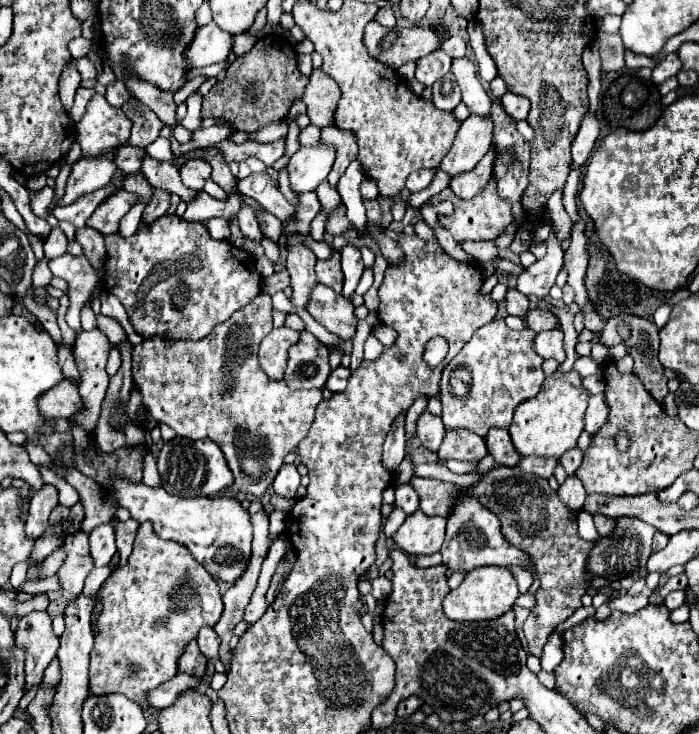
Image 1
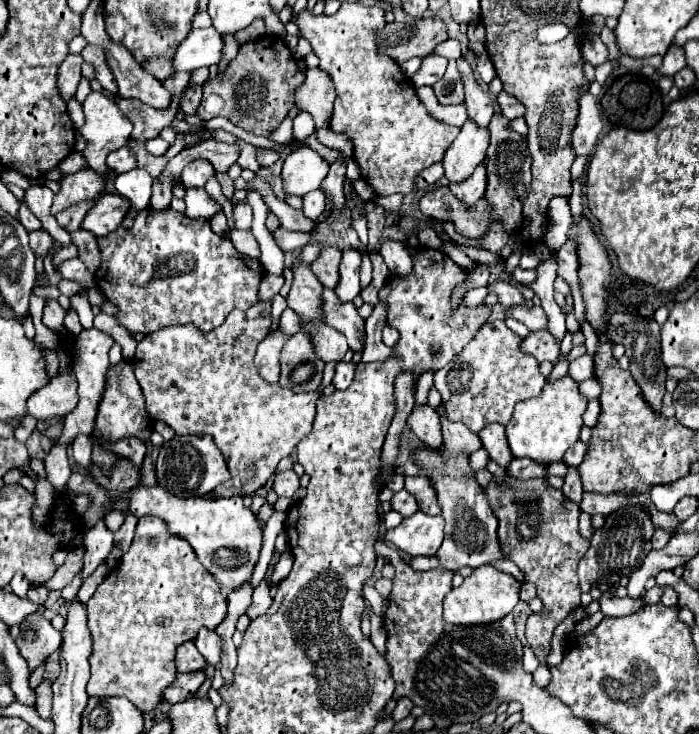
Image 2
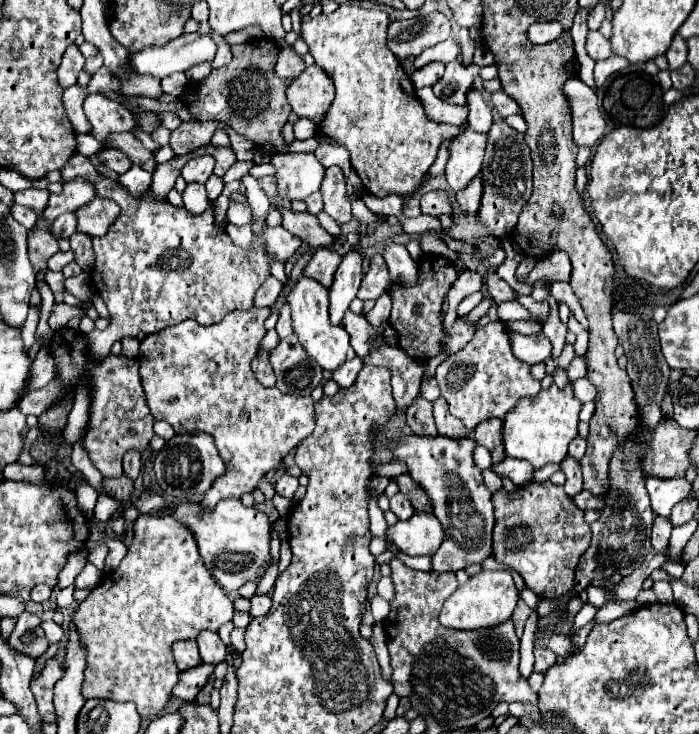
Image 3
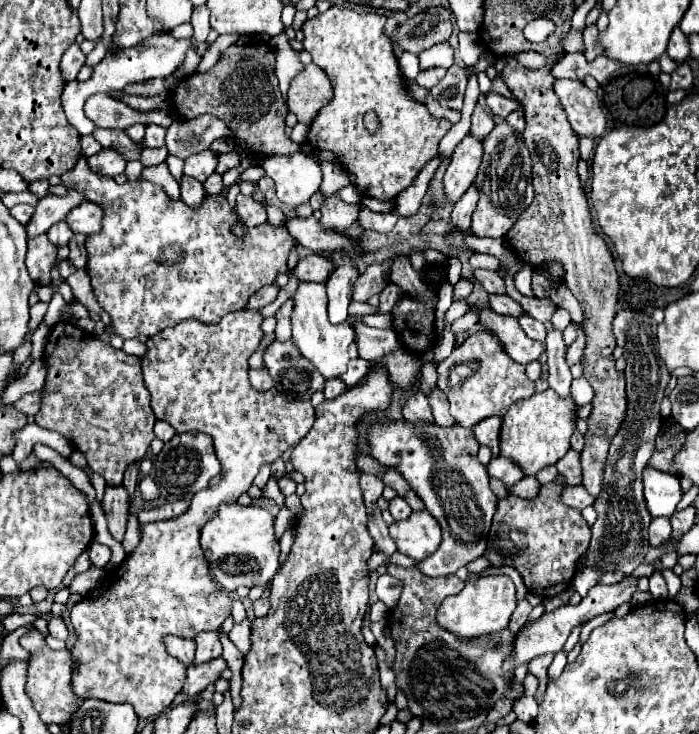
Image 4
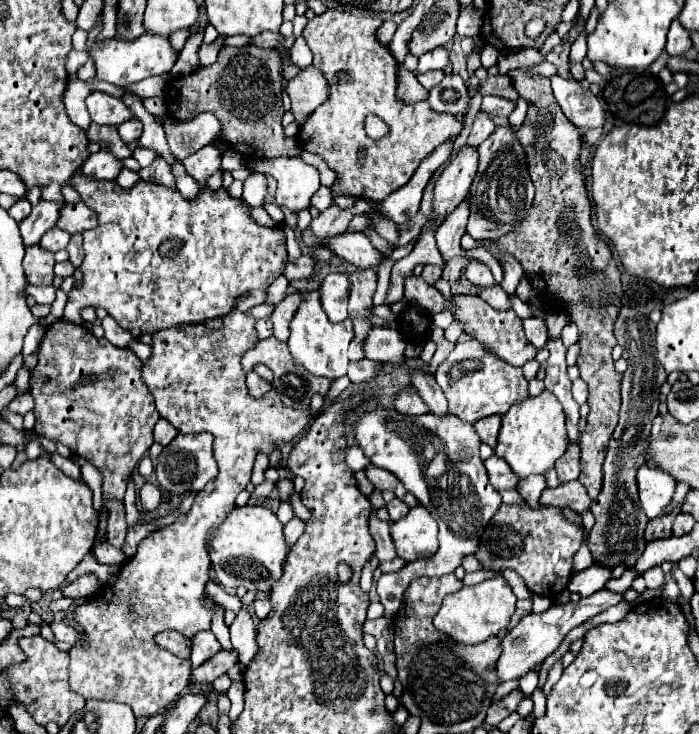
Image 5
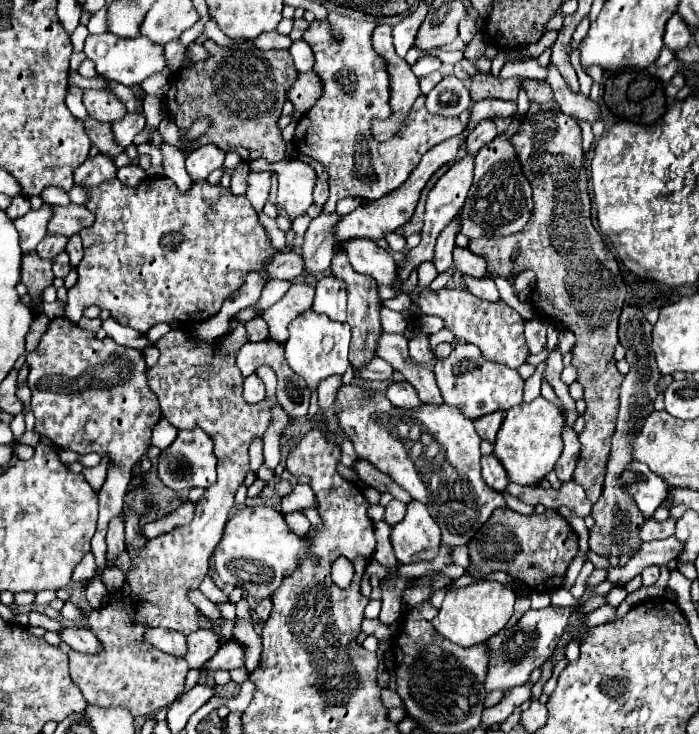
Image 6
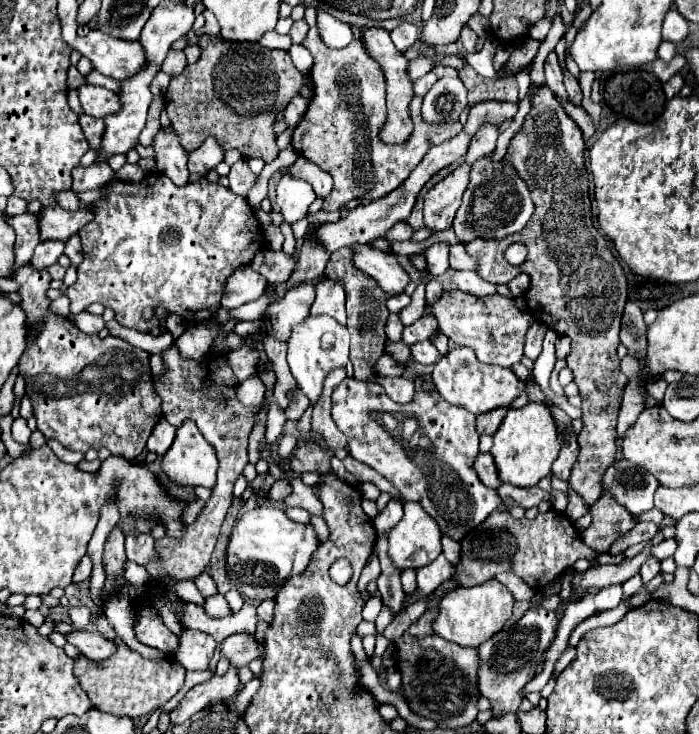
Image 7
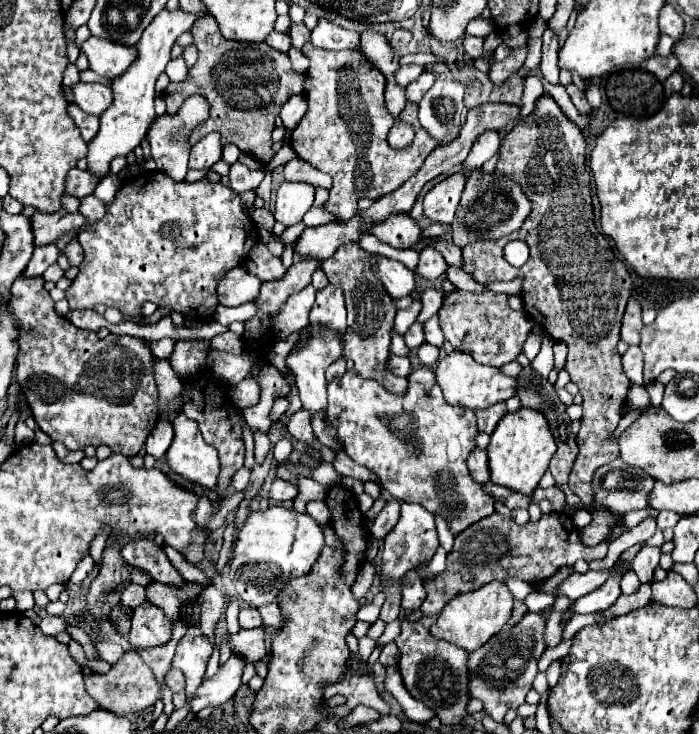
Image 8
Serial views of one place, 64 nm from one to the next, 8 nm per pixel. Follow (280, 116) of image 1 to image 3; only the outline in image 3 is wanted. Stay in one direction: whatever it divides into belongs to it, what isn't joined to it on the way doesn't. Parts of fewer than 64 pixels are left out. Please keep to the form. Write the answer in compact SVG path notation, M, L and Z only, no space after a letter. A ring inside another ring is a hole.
M264 38L264 42L246 42L240 46L232 46L232 60L222 68L214 68L210 76L198 82L194 88L196 100L186 104L188 112L196 120L222 120L232 126L246 140L256 144L258 148L270 144L276 152L284 152L288 146L282 138L282 126L288 120L290 104L286 100L286 86L274 74L276 64L276 44L274 40Z

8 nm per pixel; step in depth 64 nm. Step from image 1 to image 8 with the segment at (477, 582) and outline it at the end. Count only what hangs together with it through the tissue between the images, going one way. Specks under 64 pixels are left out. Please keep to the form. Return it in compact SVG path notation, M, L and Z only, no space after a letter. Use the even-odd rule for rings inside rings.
M504 582L484 584L478 590L460 594L454 600L450 600L444 606L442 614L438 616L438 620L430 626L430 632L432 636L446 640L450 644L456 644L458 648L464 648L470 654L476 648L484 646L496 632L502 630L502 626L510 620L512 602L514 602L514 596Z

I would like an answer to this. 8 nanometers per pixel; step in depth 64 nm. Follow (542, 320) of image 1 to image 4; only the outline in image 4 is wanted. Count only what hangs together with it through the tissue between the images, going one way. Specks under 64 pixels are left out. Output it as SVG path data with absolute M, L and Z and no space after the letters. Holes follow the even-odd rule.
M490 294L488 300L490 300L490 308L498 314L510 314L510 316L520 316L522 314L520 304L506 294Z

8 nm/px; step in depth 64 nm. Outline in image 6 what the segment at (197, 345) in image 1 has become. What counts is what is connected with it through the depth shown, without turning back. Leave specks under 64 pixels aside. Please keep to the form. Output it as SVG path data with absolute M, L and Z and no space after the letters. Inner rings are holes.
M232 324L230 332L212 344L192 344L186 338L184 330L172 330L166 336L162 336L156 342L156 348L160 350L160 360L154 368L148 368L148 386L160 400L162 416L176 426L178 430L190 430L190 428L202 428L216 446L216 458L218 458L218 480L214 486L206 490L206 494L196 504L194 520L186 526L178 526L172 532L148 540L146 548L134 556L132 560L132 572L126 574L124 586L122 586L122 606L104 606L100 610L94 610L88 616L88 624L98 636L98 640L104 644L104 652L100 654L80 654L70 652L70 676L74 684L82 690L88 704L96 704L102 708L128 708L132 716L152 716L160 708L170 706L184 690L184 680L188 672L188 664L183 658L164 654L150 644L142 640L146 626L164 626L178 630L182 634L190 634L198 630L198 608L186 598L186 592L192 588L198 588L202 578L208 572L208 560L220 542L220 536L224 534L224 524L228 522L228 514L234 506L234 494L236 488L244 482L248 472L248 446L254 436L262 436L268 422L270 422L270 402L262 400L260 404L246 404L242 400L242 374L234 362L238 348L248 342L248 334L244 330L244 324Z

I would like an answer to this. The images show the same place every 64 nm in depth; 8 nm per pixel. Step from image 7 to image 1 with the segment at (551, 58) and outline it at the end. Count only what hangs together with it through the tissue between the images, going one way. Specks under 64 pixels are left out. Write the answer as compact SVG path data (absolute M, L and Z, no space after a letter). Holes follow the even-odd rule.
M588 110L584 114L580 130L578 130L578 134L576 134L574 142L572 142L572 160L574 160L574 166L586 164L586 160L590 158L590 154L592 154L592 150L596 146L598 134L600 134L598 116Z

